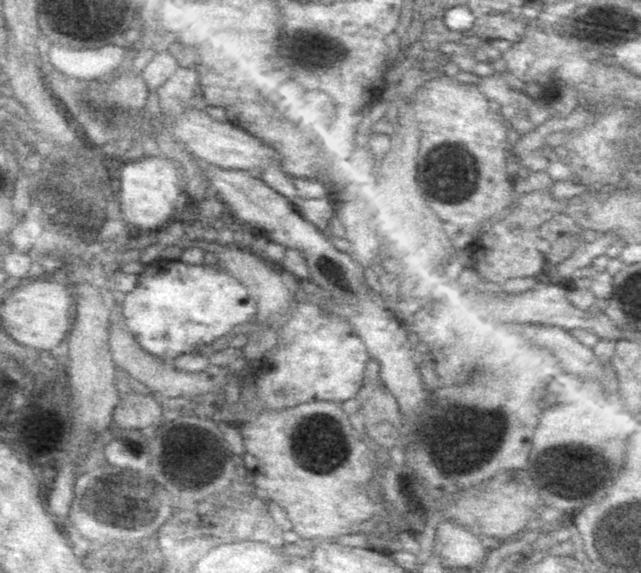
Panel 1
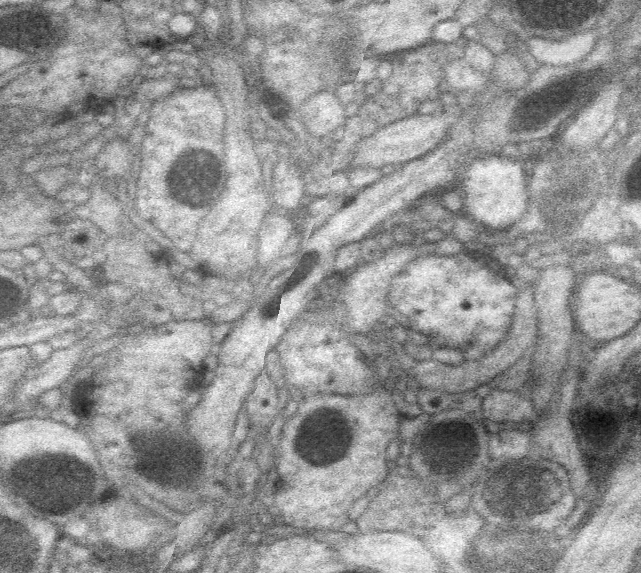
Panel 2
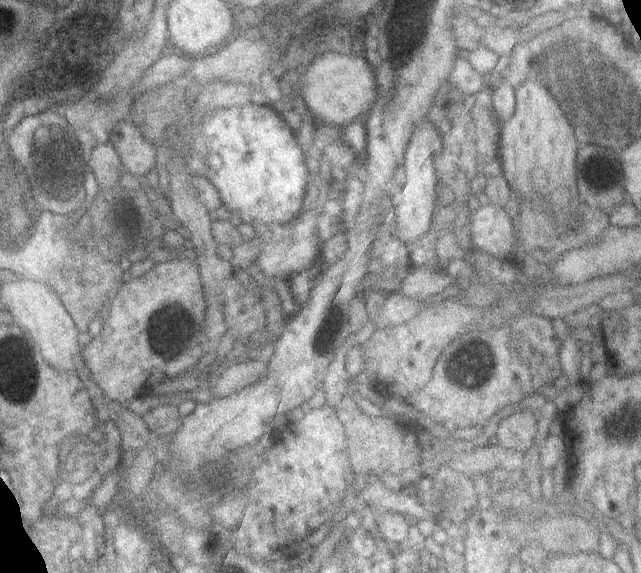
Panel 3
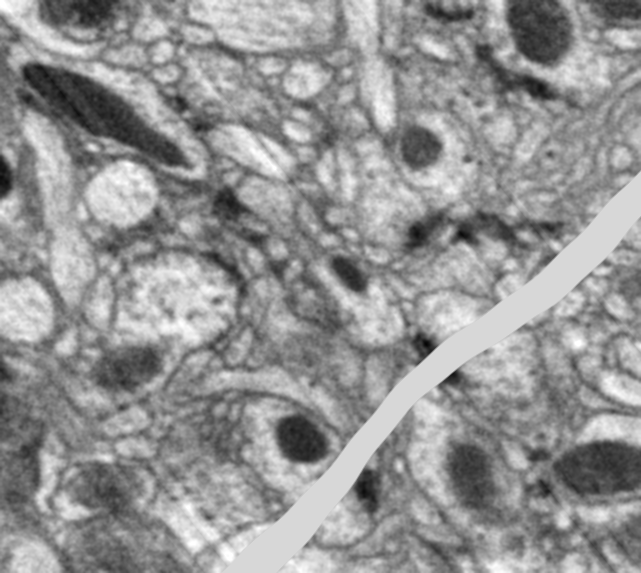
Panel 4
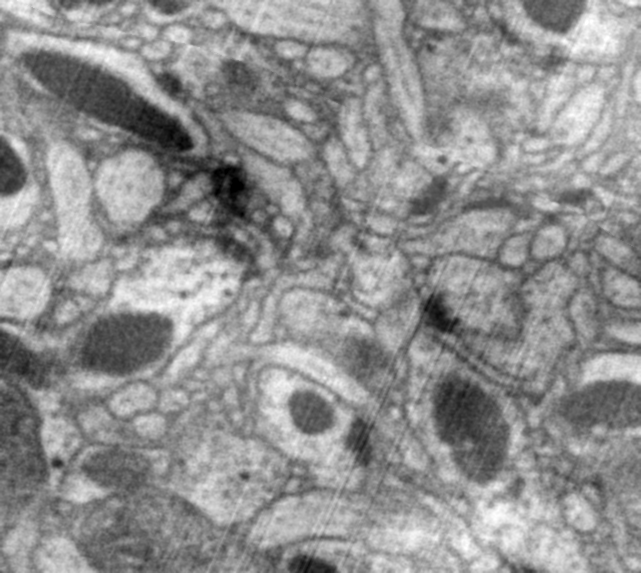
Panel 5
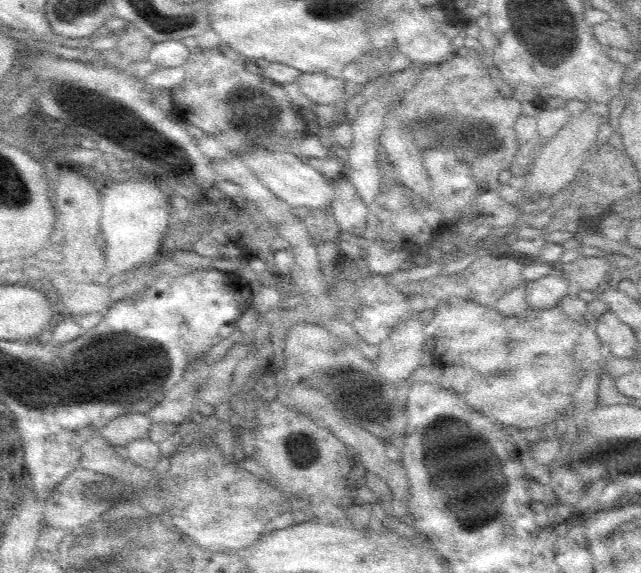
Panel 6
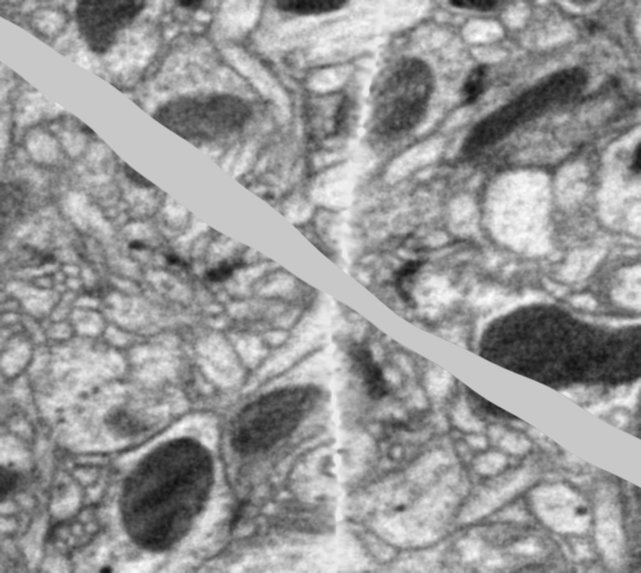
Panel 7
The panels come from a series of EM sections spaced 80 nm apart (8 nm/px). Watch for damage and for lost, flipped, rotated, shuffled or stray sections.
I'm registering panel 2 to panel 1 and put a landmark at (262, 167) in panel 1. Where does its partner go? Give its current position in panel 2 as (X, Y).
(377, 160)

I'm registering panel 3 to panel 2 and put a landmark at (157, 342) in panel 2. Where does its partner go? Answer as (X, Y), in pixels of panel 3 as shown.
(328, 459)

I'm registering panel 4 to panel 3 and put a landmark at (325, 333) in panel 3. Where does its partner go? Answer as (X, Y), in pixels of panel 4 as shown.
(344, 277)

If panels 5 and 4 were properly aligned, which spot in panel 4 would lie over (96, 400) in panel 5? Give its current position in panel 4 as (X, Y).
(90, 423)

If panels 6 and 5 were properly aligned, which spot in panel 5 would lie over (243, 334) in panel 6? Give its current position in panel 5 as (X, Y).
(241, 300)

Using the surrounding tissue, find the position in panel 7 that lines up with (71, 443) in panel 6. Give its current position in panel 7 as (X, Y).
(559, 454)

